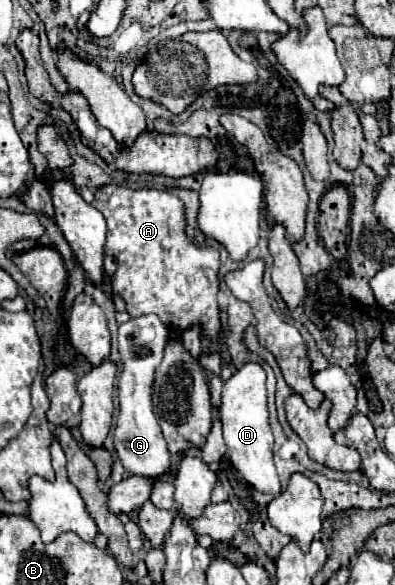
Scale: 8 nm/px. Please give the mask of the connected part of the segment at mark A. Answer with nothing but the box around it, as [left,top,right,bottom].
[91,185,219,335]

